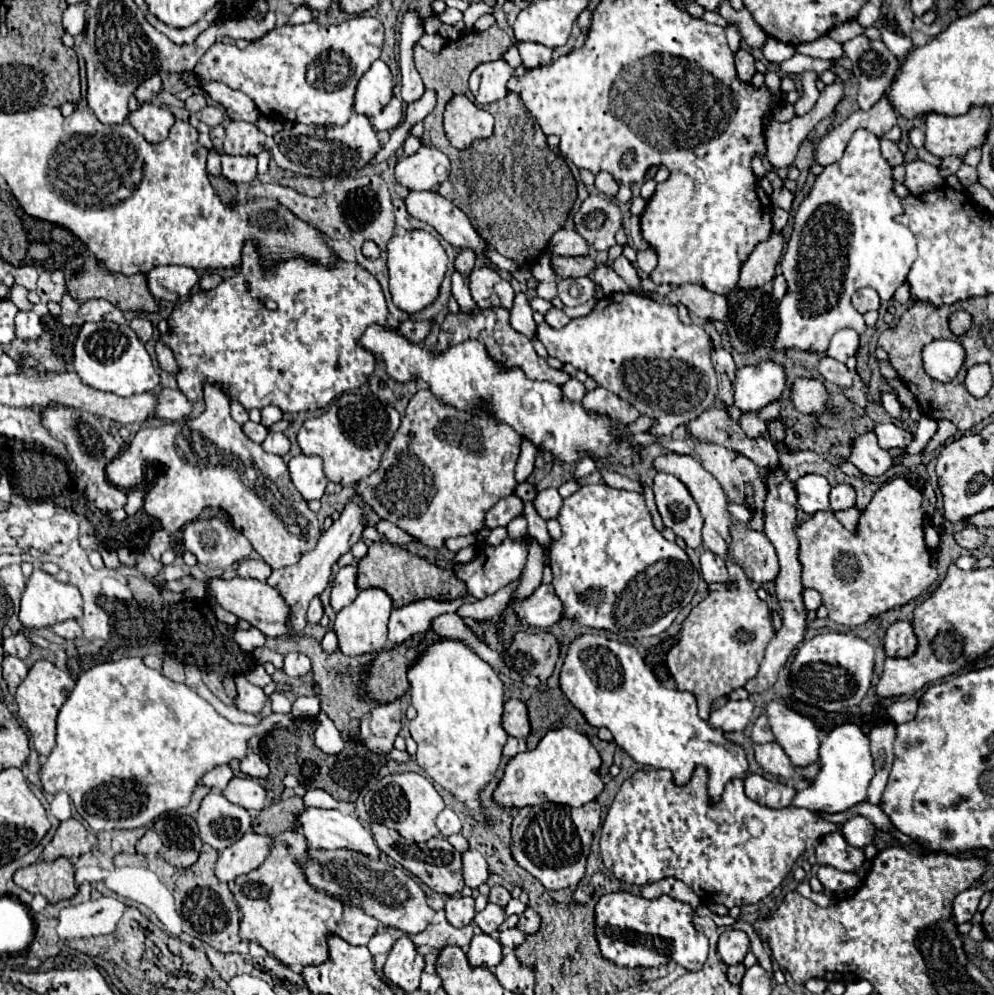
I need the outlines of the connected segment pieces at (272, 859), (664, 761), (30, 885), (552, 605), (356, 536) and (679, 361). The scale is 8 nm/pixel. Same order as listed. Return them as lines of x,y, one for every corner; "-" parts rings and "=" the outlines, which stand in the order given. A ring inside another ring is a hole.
282,832
274,836
268,860
254,872
234,880
234,900
242,912
240,938
256,942
276,956
282,964
310,966
328,960
328,934
338,934
346,942
360,946
376,934
378,922
358,908
346,908
340,900
312,888
302,874
300,860
308,850
306,838
298,832
-
290,846
290,850
286,850
=
600,632
576,636
560,670
560,688
588,724
608,728
614,742
638,764
674,772
676,784
686,784
698,764
710,770
708,792
718,800
726,782
748,774
748,760
738,744
732,744
698,716
696,698
690,692
668,690
658,684
634,646
610,640
=
66,858
54,862
38,860
14,872
14,882
30,894
42,894
50,904
72,898
78,892
74,866
=
540,584
534,594
512,600
512,610
522,626
528,628
550,628
562,618
562,602
554,594
552,584
=
350,498
344,506
344,510
340,512
340,518
332,524
330,530
326,530
316,548
312,552
306,552
300,562
296,562
294,566
288,566
288,568
278,568
278,570
272,570
272,576
268,578
268,584
272,588
276,588
282,596
284,596
284,602
290,606
290,616
292,616
292,628
296,628
296,632
302,632
304,626
306,626
306,608
308,608
308,602
310,598
314,598
316,594
324,592
324,588
328,586
328,580
330,580
330,570
332,570
332,564
342,556
346,554
352,544
356,544
360,538
362,538
362,530
366,528
366,518
364,518
364,510
358,502
354,502
354,498
=
618,292
600,298
596,308
588,316
570,320
570,324
564,326
562,330
554,330
544,322
536,328
536,332
550,356
558,358
564,364
570,362
578,370
586,372
598,386
606,388
608,392
632,404
642,416
650,416
656,424
652,424
648,432
654,436
672,434
676,426
694,420
716,400
718,378
710,360
712,340
702,326
684,326
678,318
676,306
656,304
654,300
634,292
626,292
626,294

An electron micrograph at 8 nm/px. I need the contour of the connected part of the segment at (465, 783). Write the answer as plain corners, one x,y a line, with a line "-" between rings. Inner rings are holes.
454,638
428,644
408,666
412,706
418,710
408,728
418,744
418,766
440,786
464,802
476,820
484,820
478,792
500,764
508,734
500,726
504,684
498,672
472,648

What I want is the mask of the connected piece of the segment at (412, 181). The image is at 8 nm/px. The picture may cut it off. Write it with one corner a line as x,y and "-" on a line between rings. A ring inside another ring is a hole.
420,146
418,152
398,160
396,180
408,190
436,190
450,174
450,160
438,148

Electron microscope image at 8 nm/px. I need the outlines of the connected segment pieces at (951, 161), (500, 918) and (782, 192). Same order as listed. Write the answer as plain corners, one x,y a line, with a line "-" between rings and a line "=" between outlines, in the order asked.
948,156
948,158
944,158
944,160
942,160
942,164
938,166
940,176
942,176
942,178
946,178
946,176
954,174
954,172
960,168
960,164
962,164
962,160
960,160
960,158
956,158
956,156
=
488,902
488,906
482,910
482,912
478,912
476,916
474,916
474,924
484,932
484,934
494,934
494,932
498,932
498,928
500,928
500,924
506,920
506,914
504,914
504,910
500,908
500,906
496,906
496,904
492,904
492,902
=
768,172
766,178
772,182
772,188
774,188
774,192
772,192
772,196
770,196
772,202
774,202
774,206
778,206
778,208
782,208
782,210
790,210
790,208
792,208
794,194
784,188
782,180
780,180
774,172

